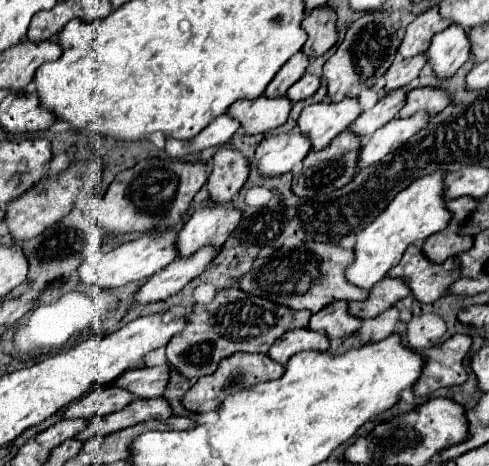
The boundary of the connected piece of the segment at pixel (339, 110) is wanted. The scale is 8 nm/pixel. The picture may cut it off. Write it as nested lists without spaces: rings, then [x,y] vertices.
[[[344,99],[338,103],[322,101],[308,105],[300,119],[298,129],[312,139],[312,151],[324,149],[338,133],[346,131],[356,117],[362,113],[362,105],[358,99]]]

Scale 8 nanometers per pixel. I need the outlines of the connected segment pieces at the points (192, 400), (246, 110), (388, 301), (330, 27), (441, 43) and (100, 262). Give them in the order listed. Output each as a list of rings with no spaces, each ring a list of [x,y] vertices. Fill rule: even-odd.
[[[234,353],[232,357],[220,361],[218,369],[212,375],[200,377],[182,397],[182,407],[190,413],[206,413],[206,411],[214,411],[230,393],[240,391],[248,385],[260,383],[260,381],[272,381],[278,379],[284,373],[284,365],[272,361],[268,355],[262,353]]]
[[[260,95],[256,101],[236,101],[228,113],[248,129],[248,133],[268,133],[286,123],[292,101],[286,97],[270,99]]]
[[[384,279],[378,281],[372,289],[366,301],[352,301],[348,303],[348,313],[354,317],[376,317],[382,311],[386,311],[388,307],[392,307],[394,303],[398,303],[400,299],[408,297],[410,289],[404,285],[404,281],[396,281],[396,279]]]
[[[324,3],[324,5],[312,9],[310,15],[302,21],[302,29],[308,33],[308,41],[304,43],[302,51],[308,57],[324,55],[338,41],[336,13],[332,13],[330,9],[332,7],[328,7]]]
[[[450,25],[446,31],[432,37],[428,63],[432,63],[432,75],[438,83],[452,77],[462,67],[462,63],[466,63],[470,57],[470,45],[468,31],[460,29],[460,25]]]
[[[168,229],[164,233],[144,233],[142,237],[122,243],[120,247],[112,249],[110,253],[104,253],[100,257],[88,257],[80,265],[80,279],[84,285],[98,285],[106,289],[114,289],[132,281],[148,279],[156,271],[164,269],[168,263],[176,259],[176,229]]]

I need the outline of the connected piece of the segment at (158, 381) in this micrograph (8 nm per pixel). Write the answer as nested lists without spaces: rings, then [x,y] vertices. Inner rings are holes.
[[[168,365],[160,367],[142,367],[128,373],[122,373],[114,385],[128,389],[136,399],[154,399],[162,397],[168,383]]]

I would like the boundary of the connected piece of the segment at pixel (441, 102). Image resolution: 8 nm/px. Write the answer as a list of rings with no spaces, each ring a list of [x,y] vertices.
[[[436,85],[436,87],[418,87],[418,89],[412,89],[412,91],[408,93],[408,101],[406,101],[406,105],[402,107],[402,111],[398,113],[398,117],[412,117],[414,113],[418,113],[418,111],[422,111],[422,109],[430,111],[432,115],[436,115],[436,113],[440,113],[440,109],[444,109],[444,107],[448,105],[450,99],[452,99],[452,97],[450,97],[446,91],[442,91],[440,85]]]

